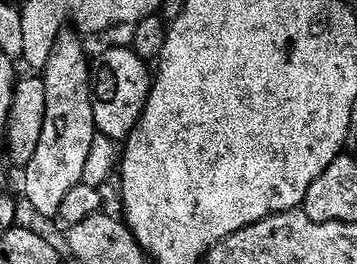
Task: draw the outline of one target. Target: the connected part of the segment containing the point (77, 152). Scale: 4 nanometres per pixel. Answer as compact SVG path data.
M64 32L53 48L53 54L42 71L44 79L44 127L42 140L38 140L38 152L23 167L24 194L28 202L44 218L55 219L59 215L63 201L70 196L70 192L84 181L84 173L94 148L94 140L98 133L96 128L96 113L94 112L94 70L88 67L88 54L84 51L85 39L79 33Z

